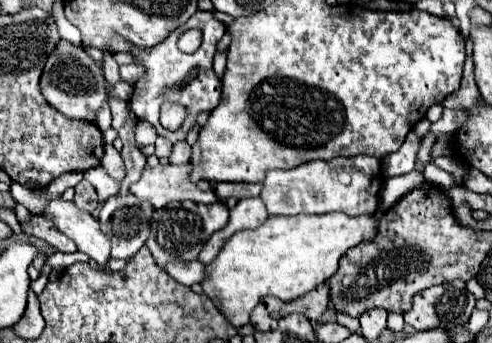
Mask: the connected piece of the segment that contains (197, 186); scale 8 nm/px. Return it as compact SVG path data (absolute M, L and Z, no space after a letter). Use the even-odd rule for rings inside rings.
M190 164L182 166L162 166L156 168L146 166L142 172L142 178L130 186L130 192L136 194L140 200L150 200L154 208L162 208L170 202L204 202L214 204L218 202L212 184L206 180L190 182Z

